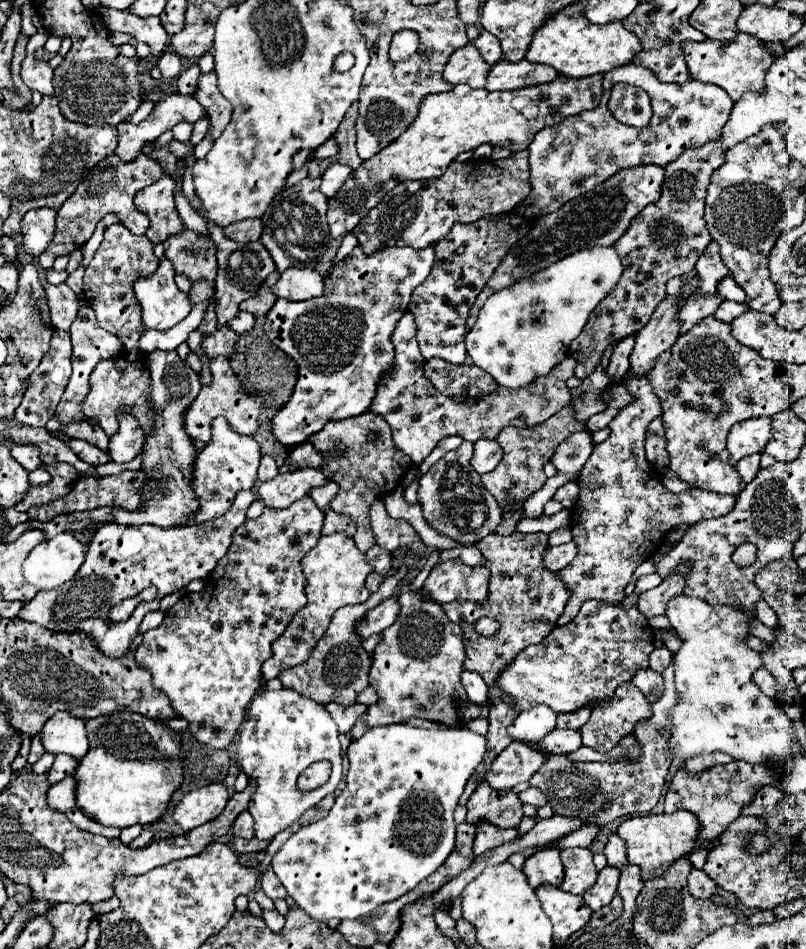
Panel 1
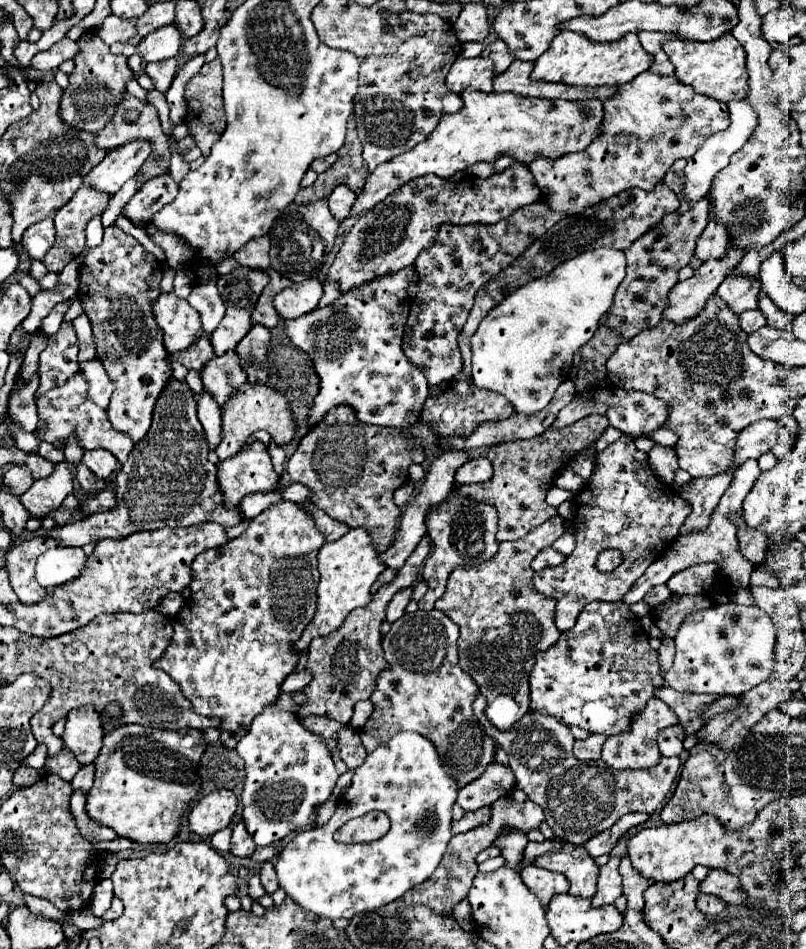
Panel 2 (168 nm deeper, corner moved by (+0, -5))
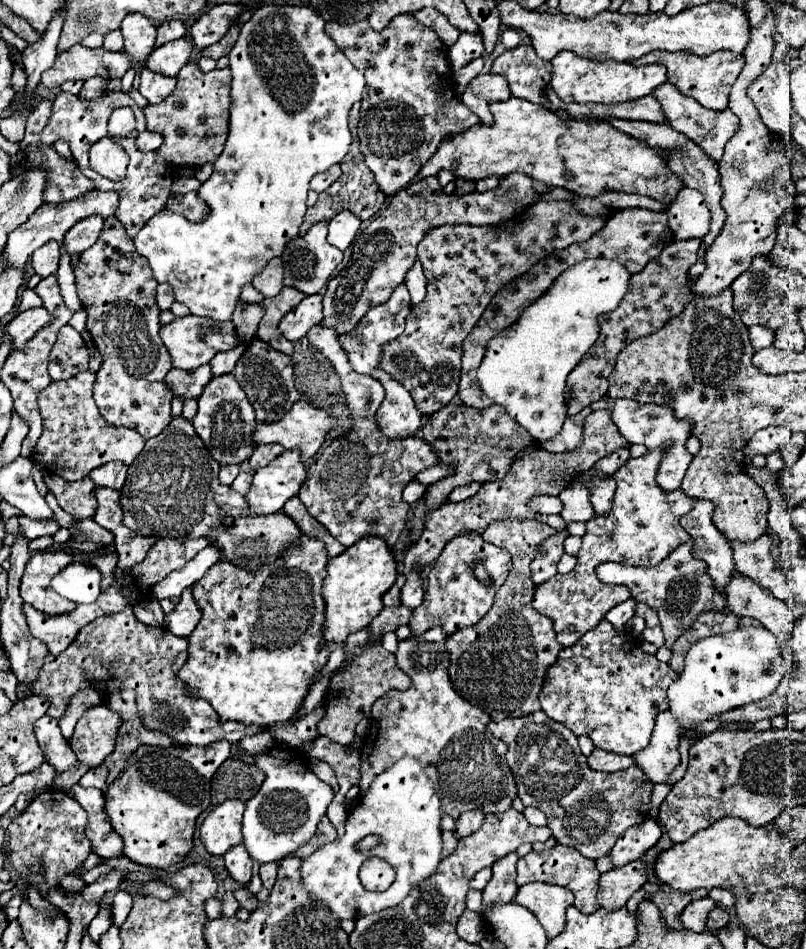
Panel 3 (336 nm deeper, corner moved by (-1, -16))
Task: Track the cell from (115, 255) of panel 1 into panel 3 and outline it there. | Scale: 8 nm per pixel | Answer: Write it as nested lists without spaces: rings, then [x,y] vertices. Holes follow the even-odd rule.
[[[116,216],[104,220],[100,238],[80,254],[74,274],[80,302],[88,312],[86,328],[102,356],[102,366],[94,382],[94,400],[104,420],[114,426],[132,428],[146,440],[158,436],[172,420],[172,396],[170,388],[166,388],[166,374],[172,370],[172,360],[158,336],[160,308],[154,300],[158,282]]]

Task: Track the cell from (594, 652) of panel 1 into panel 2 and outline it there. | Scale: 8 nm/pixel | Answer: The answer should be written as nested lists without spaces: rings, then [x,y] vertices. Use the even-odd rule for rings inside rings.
[[[589,603],[573,629],[563,631],[559,641],[547,651],[537,653],[537,665],[531,673],[531,711],[549,713],[563,725],[577,725],[589,733],[601,733],[605,737],[619,735],[631,729],[633,717],[645,709],[647,701],[655,695],[655,689],[663,687],[659,653],[651,649],[649,635],[641,627],[641,621],[635,613],[629,611],[629,605],[617,603]]]

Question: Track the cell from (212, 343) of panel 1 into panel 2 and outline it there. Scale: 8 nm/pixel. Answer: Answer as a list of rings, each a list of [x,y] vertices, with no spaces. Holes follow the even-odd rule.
[[[231,351],[225,353],[225,357],[215,357],[213,361],[209,361],[209,365],[205,365],[205,369],[201,371],[201,381],[203,391],[217,401],[219,409],[223,409],[229,397],[247,383],[247,377],[237,361],[237,353]]]

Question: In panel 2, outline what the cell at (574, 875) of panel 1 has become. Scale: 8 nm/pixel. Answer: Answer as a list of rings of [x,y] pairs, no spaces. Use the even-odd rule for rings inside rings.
[[[563,843],[559,849],[535,857],[531,863],[549,871],[563,873],[571,883],[571,895],[593,897],[597,891],[599,867],[595,865],[593,857],[585,851],[583,845]]]

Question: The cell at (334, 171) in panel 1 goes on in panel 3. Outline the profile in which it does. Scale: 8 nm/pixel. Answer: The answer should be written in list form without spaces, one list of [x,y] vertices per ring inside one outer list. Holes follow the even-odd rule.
[[[338,212],[338,216],[330,220],[330,228],[328,228],[330,244],[334,244],[340,250],[346,250],[352,244],[360,224],[362,220],[358,220],[352,212]]]

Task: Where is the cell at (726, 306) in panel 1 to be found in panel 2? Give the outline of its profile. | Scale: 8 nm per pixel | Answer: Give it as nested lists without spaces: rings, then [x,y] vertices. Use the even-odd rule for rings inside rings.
[[[759,309],[741,313],[741,315],[739,315],[739,321],[741,321],[741,327],[743,327],[745,333],[753,333],[753,331],[757,331],[759,327],[763,327],[763,325],[767,323],[767,321],[765,321],[765,315],[763,315]]]

